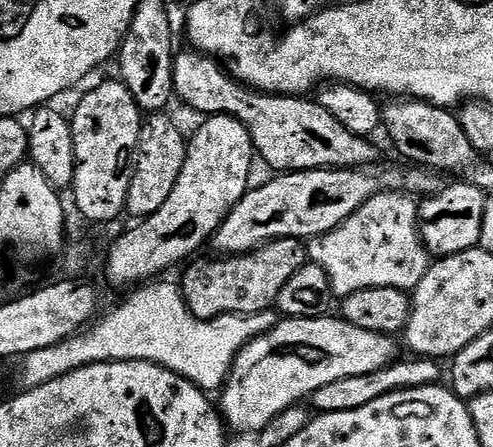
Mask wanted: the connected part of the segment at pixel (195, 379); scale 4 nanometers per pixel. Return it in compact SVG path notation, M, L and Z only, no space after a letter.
M154 281L135 290L135 295L116 308L103 323L95 322L89 329L71 335L62 343L36 349L31 355L25 356L23 363L26 364L22 367L25 386L39 387L69 371L93 363L144 361L158 363L183 375L203 391L214 393L230 378L234 358L252 340L274 328L276 315L273 310L262 311L259 315L222 315L218 319L197 319L186 308L181 290L175 284L173 287L170 283L162 282Z

